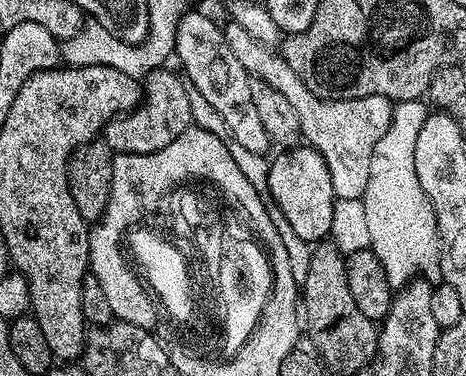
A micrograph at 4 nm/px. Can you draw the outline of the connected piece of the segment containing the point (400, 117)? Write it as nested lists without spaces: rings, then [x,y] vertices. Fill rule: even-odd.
[[[410,98],[394,106],[392,120],[372,152],[368,188],[361,197],[371,233],[369,249],[380,256],[390,285],[395,288],[415,281],[419,275],[423,279],[434,280],[434,277],[439,277],[442,265],[436,212],[424,188],[420,188],[420,176],[416,176],[414,163],[416,140],[420,137],[420,128],[424,128],[428,113],[424,103]]]

